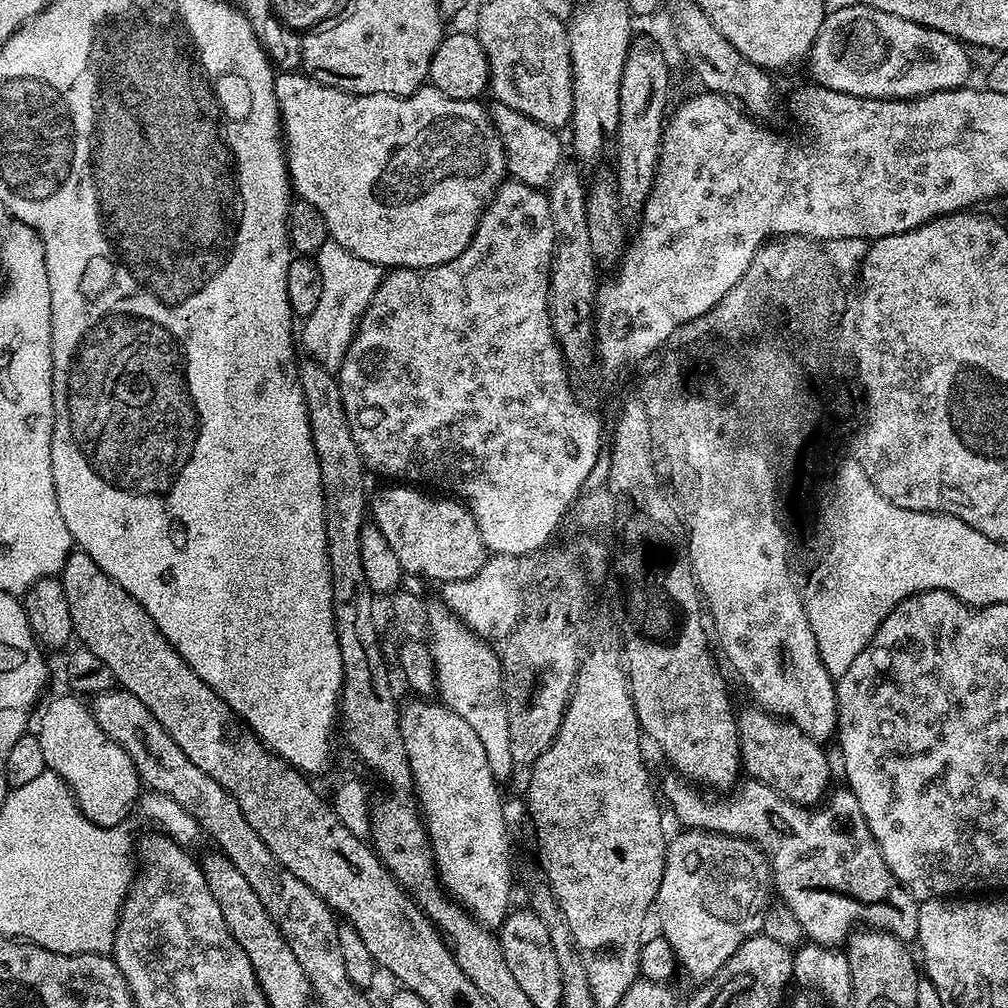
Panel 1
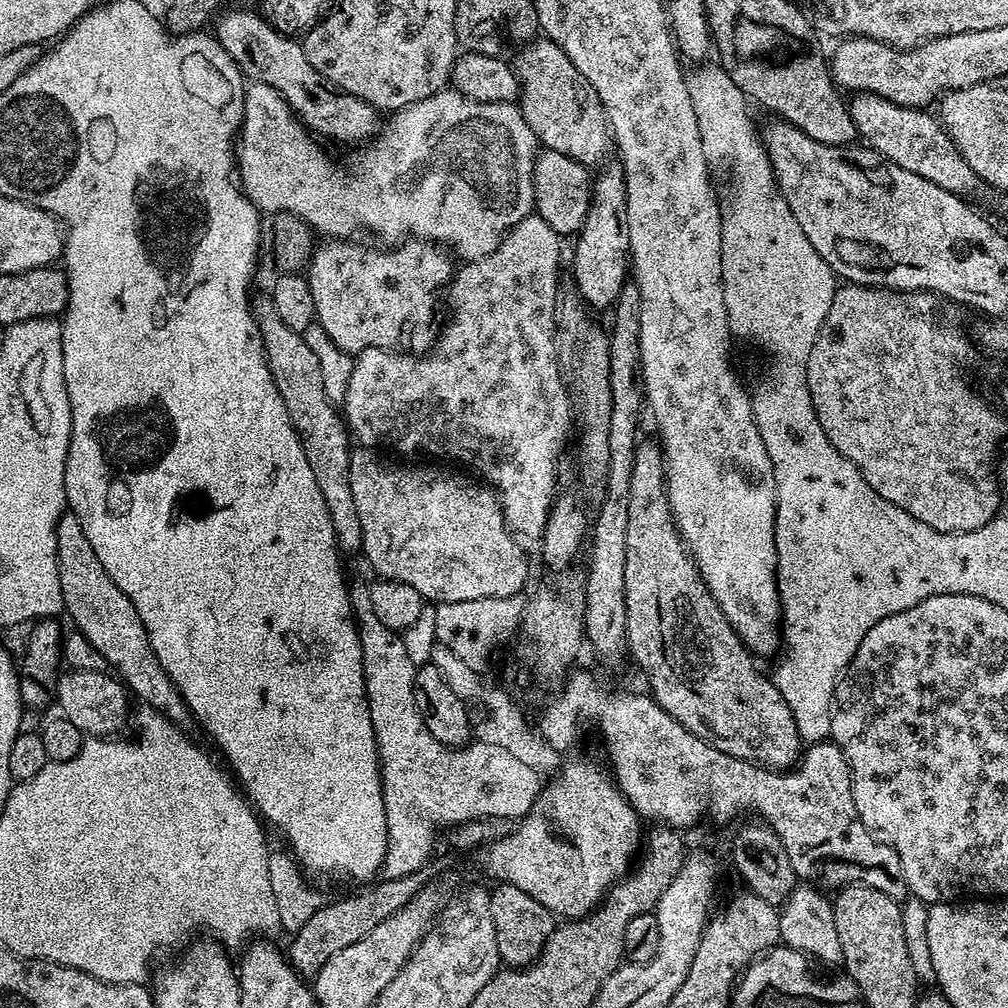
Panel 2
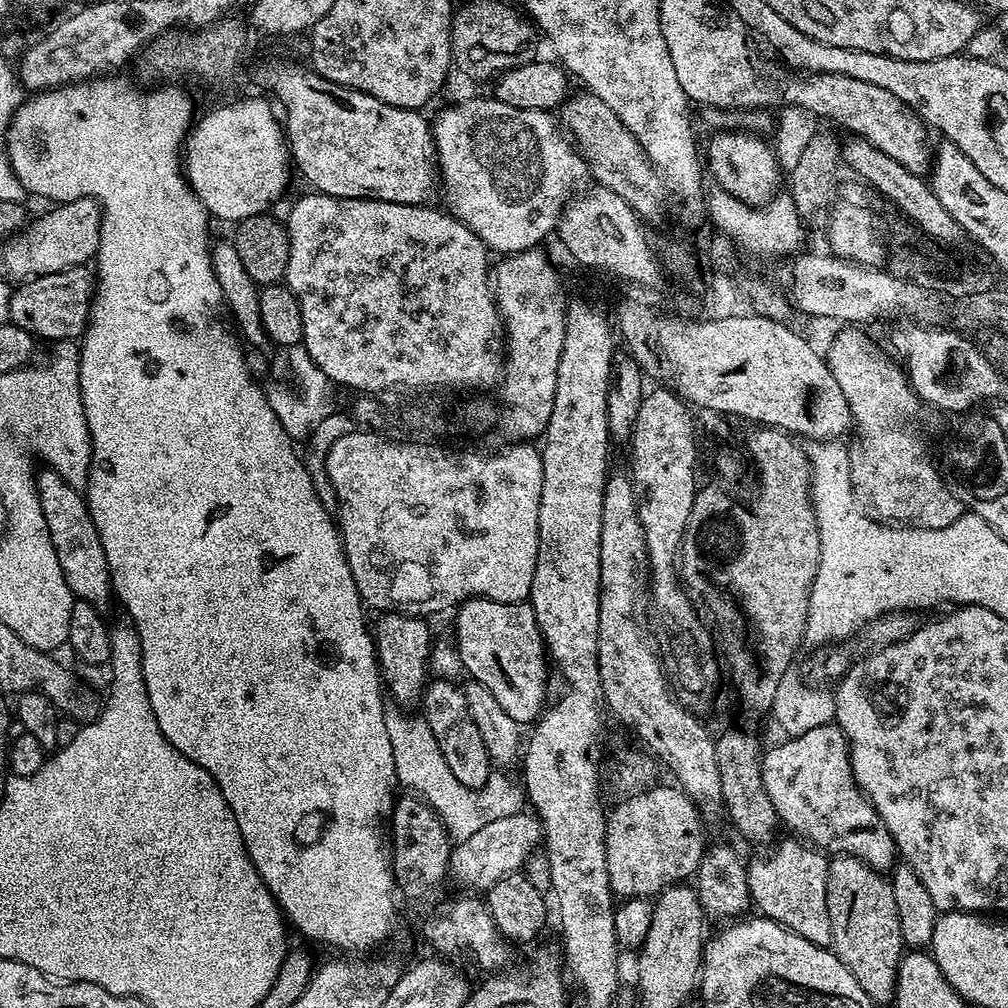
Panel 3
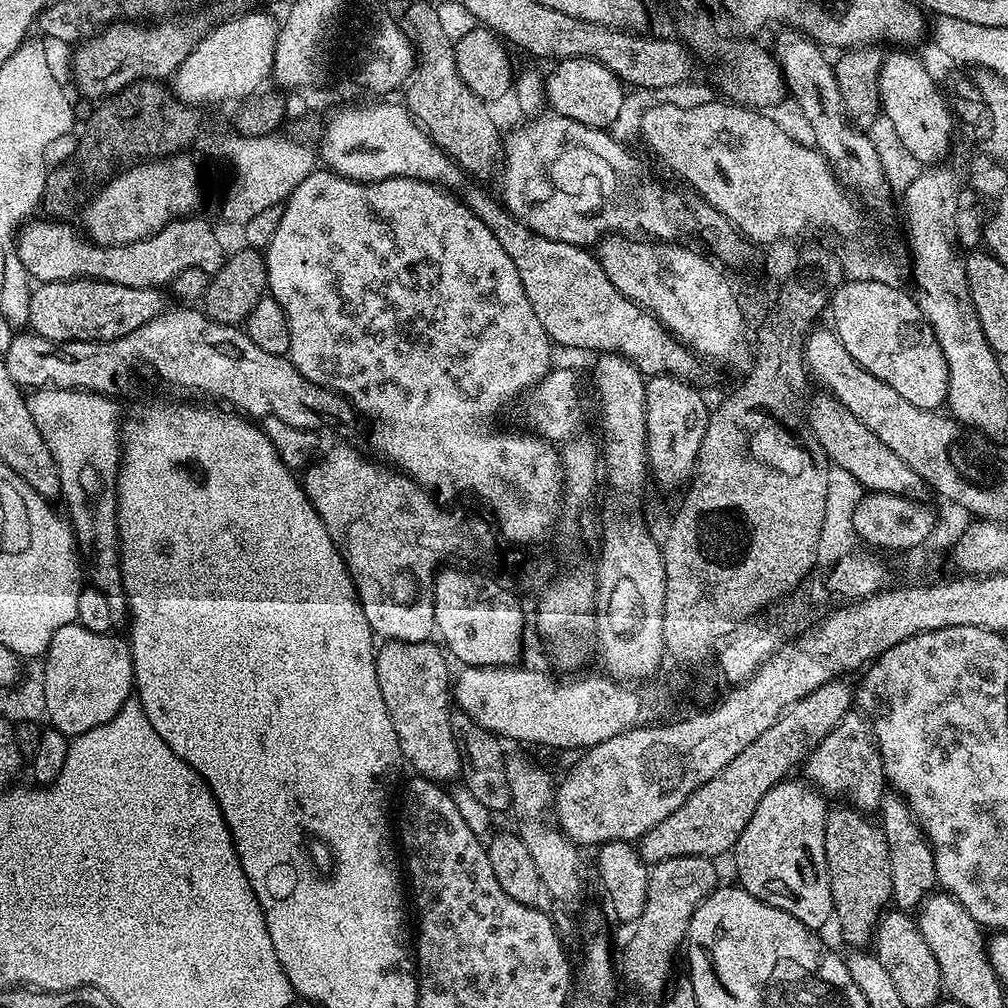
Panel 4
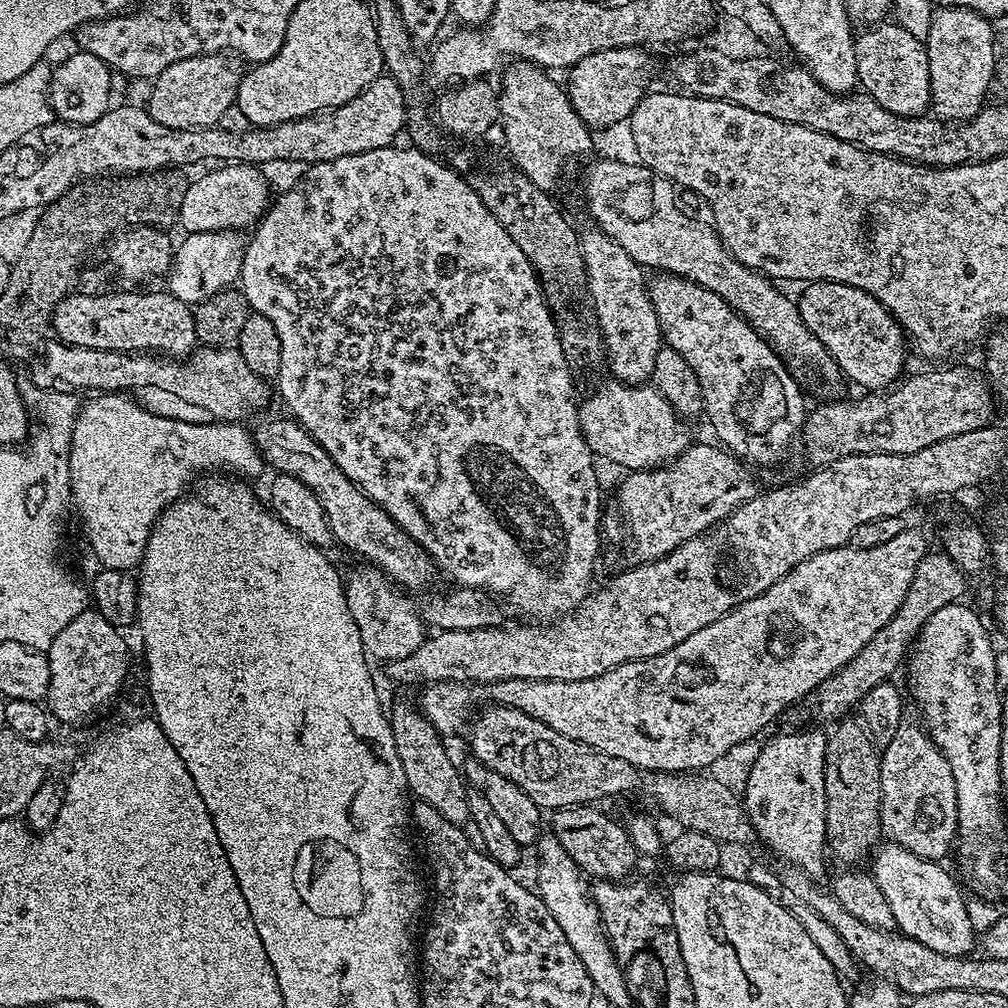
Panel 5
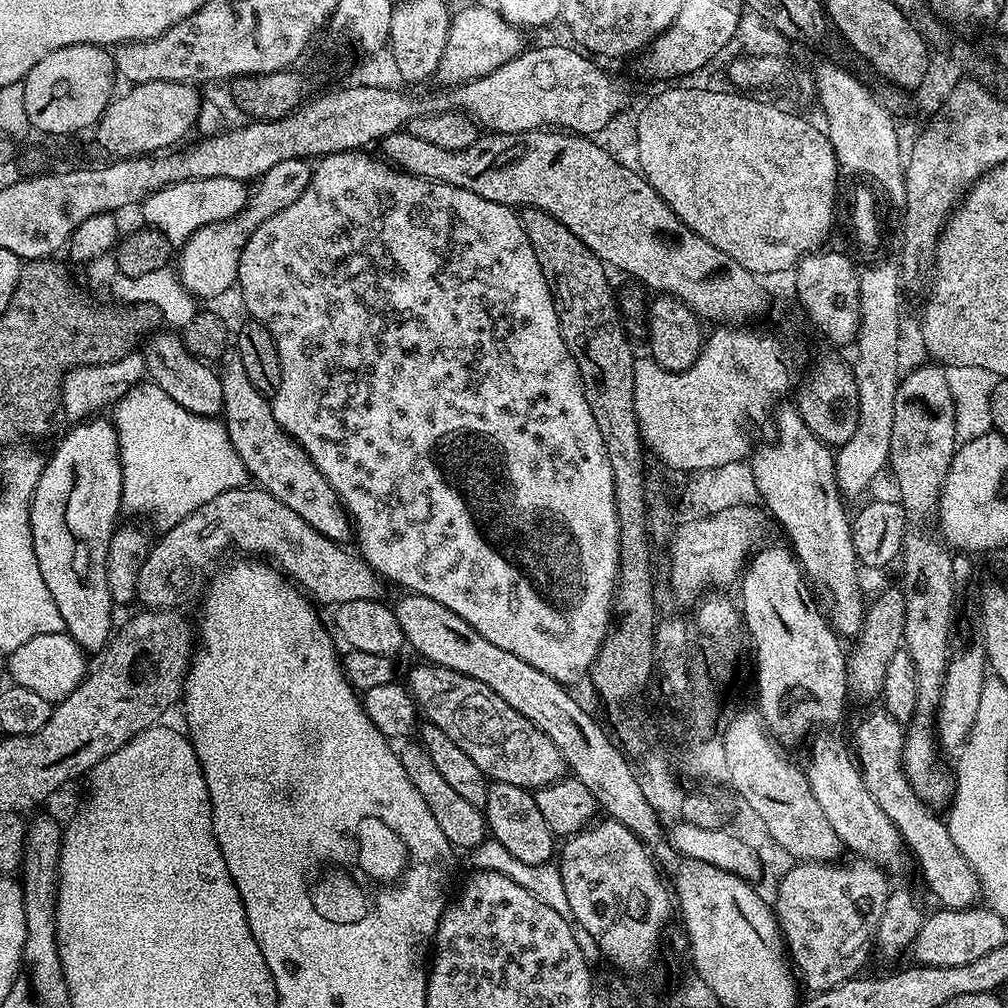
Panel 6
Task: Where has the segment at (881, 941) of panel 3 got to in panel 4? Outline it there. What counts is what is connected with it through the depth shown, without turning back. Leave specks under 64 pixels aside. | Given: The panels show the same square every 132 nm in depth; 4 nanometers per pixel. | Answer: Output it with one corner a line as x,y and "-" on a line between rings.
851,806
839,807
829,811
824,831
834,916
837,921
840,919
840,932
845,942
852,944
848,946
864,946
867,940
869,943
873,939
876,923
892,898
890,850
879,823
871,824
865,813

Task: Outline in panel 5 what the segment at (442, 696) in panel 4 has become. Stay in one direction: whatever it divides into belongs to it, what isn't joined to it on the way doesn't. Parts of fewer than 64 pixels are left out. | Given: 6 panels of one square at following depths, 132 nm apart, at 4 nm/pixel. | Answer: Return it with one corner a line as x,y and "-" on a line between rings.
415,703
396,704
390,708
394,746
398,746
398,758
402,758
402,770
406,770
408,791
419,803
434,806
442,818
451,824
465,825
469,823
468,805
469,785
466,783
458,764
448,757
444,749
445,737
439,730
430,726

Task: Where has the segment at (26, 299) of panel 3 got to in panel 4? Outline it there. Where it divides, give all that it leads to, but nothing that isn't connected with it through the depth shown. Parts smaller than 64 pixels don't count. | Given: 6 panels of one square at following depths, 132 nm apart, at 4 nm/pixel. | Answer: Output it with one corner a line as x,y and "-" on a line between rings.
63,280
37,283
30,298
28,328
42,338
58,342
67,340
117,340
138,326
146,326
165,311
160,288
118,286
105,280

